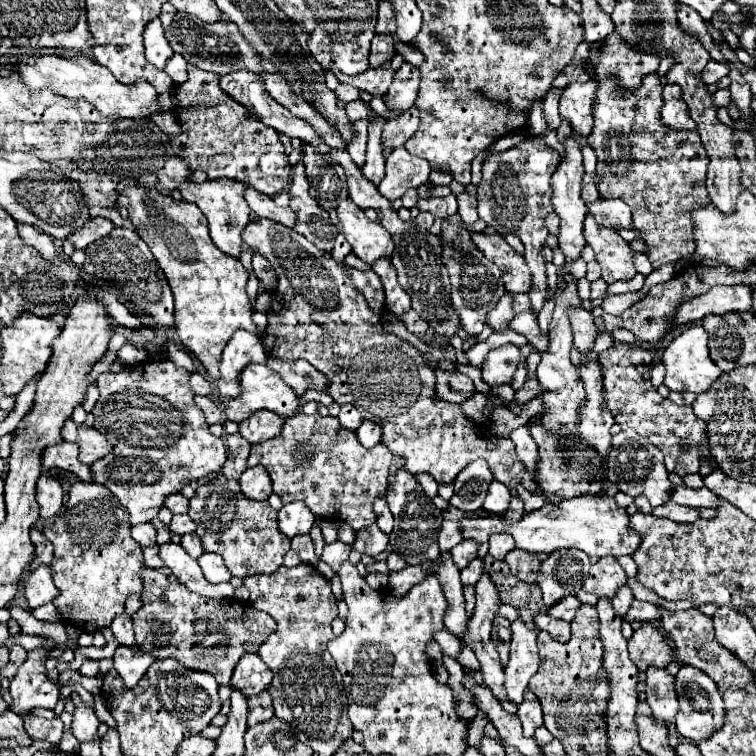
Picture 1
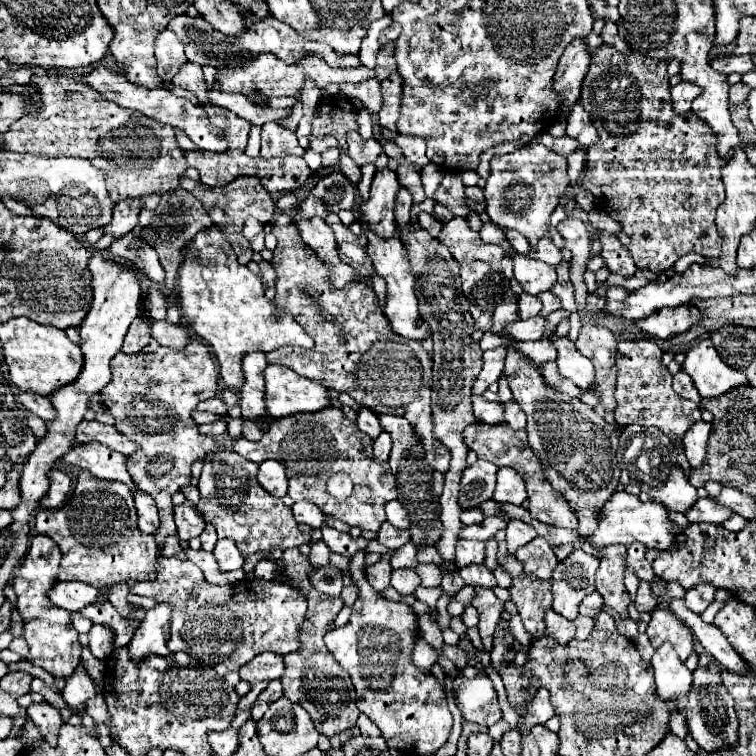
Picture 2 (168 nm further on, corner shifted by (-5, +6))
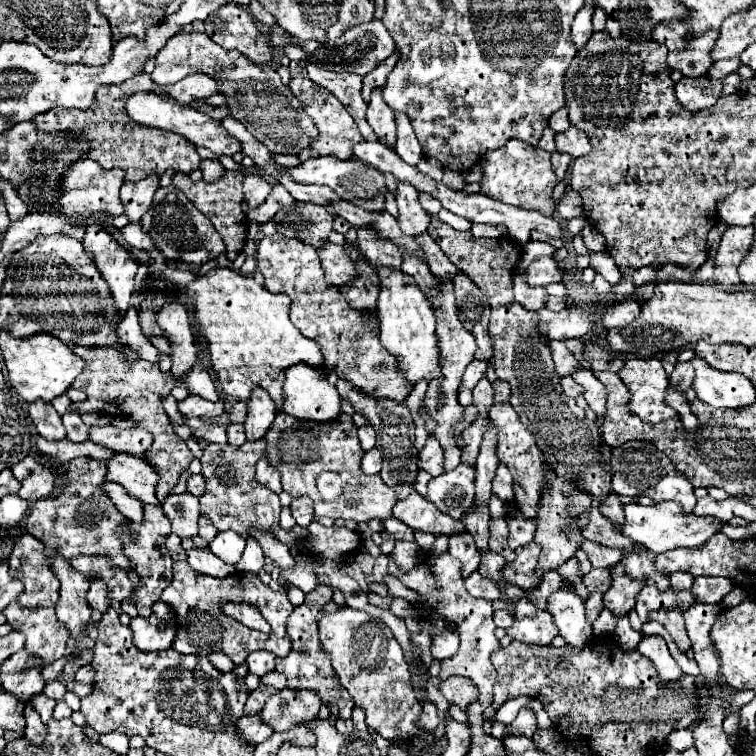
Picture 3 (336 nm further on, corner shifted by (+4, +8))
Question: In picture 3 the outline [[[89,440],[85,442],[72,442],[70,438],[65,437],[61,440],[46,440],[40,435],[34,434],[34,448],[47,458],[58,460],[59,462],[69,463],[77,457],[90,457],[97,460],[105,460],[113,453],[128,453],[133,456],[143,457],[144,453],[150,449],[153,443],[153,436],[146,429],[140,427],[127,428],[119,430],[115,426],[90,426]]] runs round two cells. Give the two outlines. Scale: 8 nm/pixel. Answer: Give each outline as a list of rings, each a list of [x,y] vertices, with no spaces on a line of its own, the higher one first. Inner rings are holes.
[[[90,426],[89,440],[113,453],[128,453],[143,457],[153,443],[153,436],[140,427],[119,430],[115,426]]]
[[[34,434],[34,448],[47,458],[69,463],[77,457],[90,457],[97,460],[105,460],[113,455],[113,451],[95,445],[90,440],[85,442],[72,442],[65,437],[61,440],[46,440],[40,435]]]

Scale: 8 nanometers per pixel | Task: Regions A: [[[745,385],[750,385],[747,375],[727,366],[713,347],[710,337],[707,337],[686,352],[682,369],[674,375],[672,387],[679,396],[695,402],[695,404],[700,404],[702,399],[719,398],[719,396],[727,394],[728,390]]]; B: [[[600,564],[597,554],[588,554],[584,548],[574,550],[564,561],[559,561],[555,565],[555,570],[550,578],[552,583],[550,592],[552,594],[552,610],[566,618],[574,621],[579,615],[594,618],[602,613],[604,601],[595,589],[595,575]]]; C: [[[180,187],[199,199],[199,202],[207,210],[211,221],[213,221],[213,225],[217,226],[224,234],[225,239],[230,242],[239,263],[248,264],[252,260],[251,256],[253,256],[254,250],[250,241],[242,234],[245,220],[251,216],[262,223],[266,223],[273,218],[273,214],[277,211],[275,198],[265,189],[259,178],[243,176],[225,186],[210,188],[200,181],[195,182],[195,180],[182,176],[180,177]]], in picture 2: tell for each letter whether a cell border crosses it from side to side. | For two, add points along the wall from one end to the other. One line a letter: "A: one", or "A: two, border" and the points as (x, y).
A: two, border (681, 369), (690, 377), (695, 389), (702, 398)
B: two, border (595, 589), (580, 602), (578, 606), (580, 614)
C: one

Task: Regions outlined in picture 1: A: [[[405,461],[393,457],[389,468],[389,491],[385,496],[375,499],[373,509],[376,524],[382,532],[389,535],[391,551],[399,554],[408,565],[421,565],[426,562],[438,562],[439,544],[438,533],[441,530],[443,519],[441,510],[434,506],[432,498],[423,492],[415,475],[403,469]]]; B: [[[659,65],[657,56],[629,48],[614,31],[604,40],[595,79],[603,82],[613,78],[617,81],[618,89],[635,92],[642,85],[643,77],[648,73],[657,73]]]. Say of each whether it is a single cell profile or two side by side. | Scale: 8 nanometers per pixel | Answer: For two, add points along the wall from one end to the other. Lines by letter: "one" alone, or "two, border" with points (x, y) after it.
A: two, border (385, 496), (385, 502), (392, 516), (393, 524), (391, 532), (388, 534)
B: one

